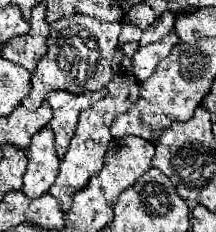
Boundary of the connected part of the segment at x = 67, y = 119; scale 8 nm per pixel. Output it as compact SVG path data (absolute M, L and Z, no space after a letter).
M106 88L98 92L82 92L82 96L70 96L70 92L50 92L48 102L54 110L54 118L50 122L54 134L56 134L56 150L58 156L62 158L62 152L66 152L76 124L78 124L78 114L84 108L90 108L96 104L102 96L106 96Z

